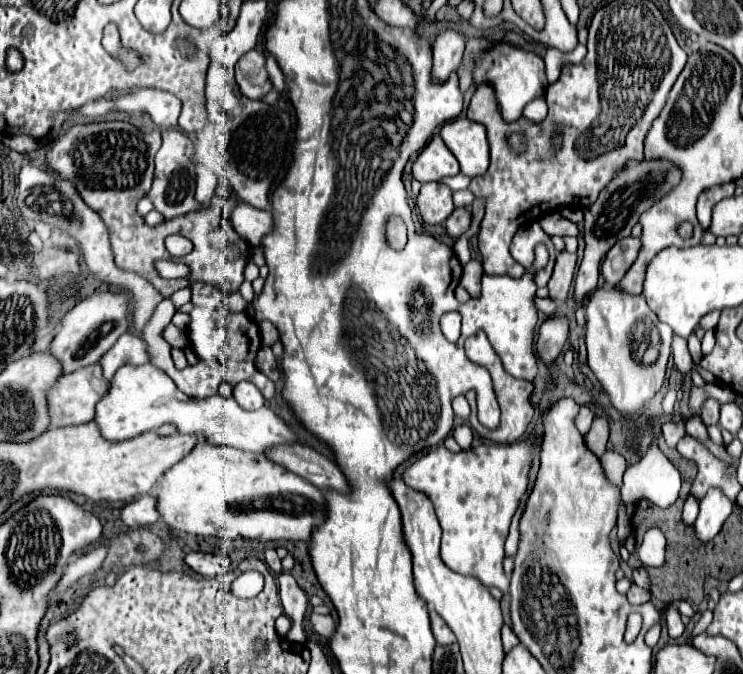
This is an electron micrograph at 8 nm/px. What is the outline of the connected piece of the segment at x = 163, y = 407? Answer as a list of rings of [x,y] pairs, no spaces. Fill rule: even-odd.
[[[152,363],[146,365],[124,365],[116,371],[108,393],[96,403],[94,423],[100,435],[108,441],[126,441],[138,437],[146,431],[154,431],[166,423],[176,425],[180,433],[190,433],[206,443],[228,445],[242,451],[264,451],[276,443],[296,441],[292,429],[278,419],[278,415],[262,407],[258,411],[244,411],[236,401],[222,395],[212,395],[206,399],[192,399],[176,389],[176,383]]]

